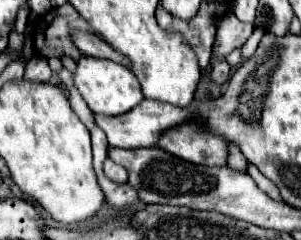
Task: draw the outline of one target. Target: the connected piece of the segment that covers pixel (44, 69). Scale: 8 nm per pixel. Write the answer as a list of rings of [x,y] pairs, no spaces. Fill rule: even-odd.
[[[33,54],[31,60],[27,62],[25,68],[25,80],[35,80],[35,82],[49,82],[53,76],[47,58],[43,58],[41,54]]]

